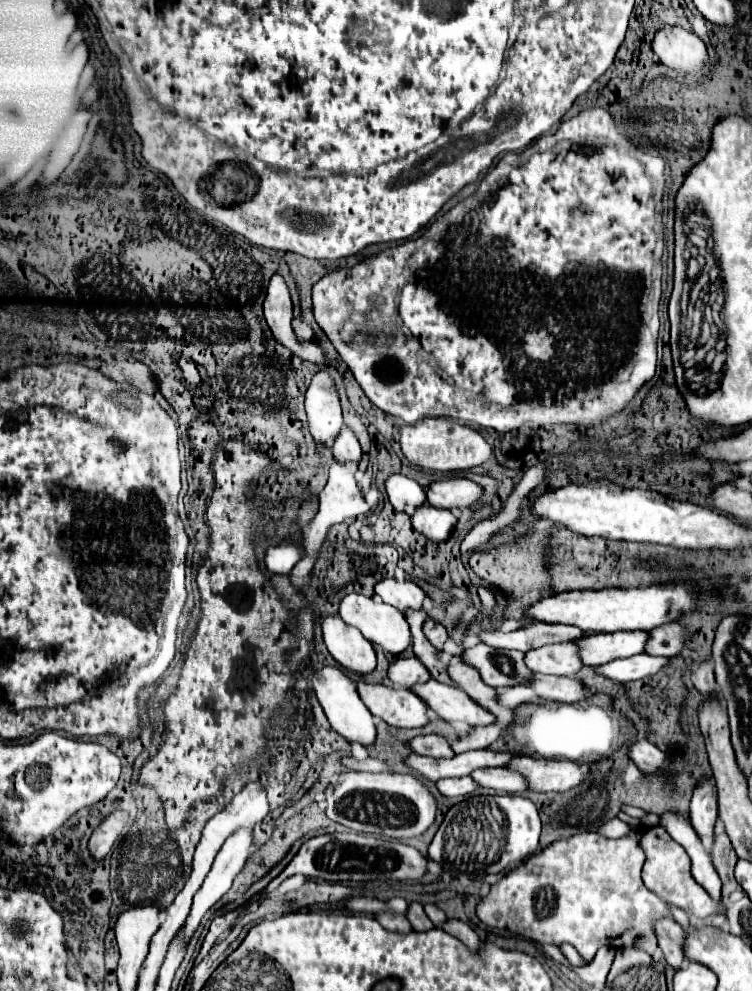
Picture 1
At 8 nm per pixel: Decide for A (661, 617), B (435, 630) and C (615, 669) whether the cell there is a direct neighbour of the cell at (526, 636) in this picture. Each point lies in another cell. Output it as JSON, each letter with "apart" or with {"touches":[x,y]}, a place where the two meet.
{"A":{"touches":[561,623]},"B":"apart","C":"apart"}

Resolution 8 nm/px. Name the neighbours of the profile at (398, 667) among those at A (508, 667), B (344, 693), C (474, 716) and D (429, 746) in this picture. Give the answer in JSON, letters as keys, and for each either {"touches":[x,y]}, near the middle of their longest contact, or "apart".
{"A":"apart","B":"apart","C":{"touches":[421,683]},"D":"apart"}

